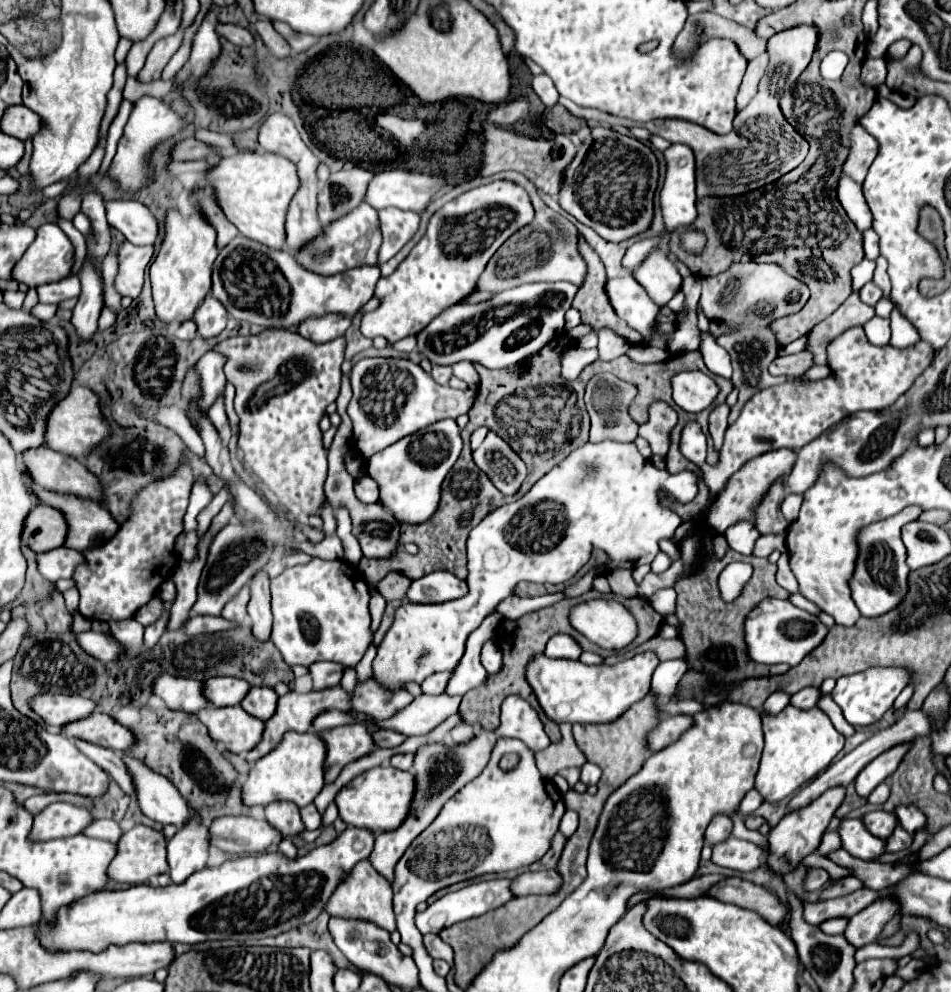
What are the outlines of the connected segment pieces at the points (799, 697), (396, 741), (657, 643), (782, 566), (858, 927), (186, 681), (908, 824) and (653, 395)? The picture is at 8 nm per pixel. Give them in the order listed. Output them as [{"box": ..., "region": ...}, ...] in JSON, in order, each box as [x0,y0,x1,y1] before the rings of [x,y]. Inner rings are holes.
[{"box":[789,688,821,710],"region":[[[803,688],[803,690],[799,690],[797,694],[791,696],[789,704],[795,706],[795,708],[801,708],[801,710],[809,710],[809,708],[817,706],[819,696],[821,696],[821,692],[817,688]]]},{"box":[371,730,405,748],"region":[[[377,730],[371,734],[371,738],[377,748],[395,748],[405,740],[405,736],[399,736],[393,730]]]},{"box":[635,636,685,660],"region":[[[655,636],[651,640],[647,640],[645,644],[641,644],[639,648],[635,648],[635,652],[645,652],[651,650],[657,656],[661,656],[661,660],[673,660],[673,658],[685,658],[685,644],[679,640],[665,640],[661,636]]]},{"box":[777,552,799,592],"region":[[[783,552],[779,562],[777,562],[777,566],[779,566],[779,570],[777,570],[777,584],[783,586],[789,592],[797,592],[799,590],[797,588],[797,580],[795,580],[795,576],[793,576],[793,572],[791,572],[787,562],[789,562],[789,556],[787,556],[787,552]]]},{"box":[843,898,899,948],"region":[[[883,898],[855,914],[855,918],[849,920],[843,936],[855,946],[861,948],[865,944],[875,942],[877,934],[883,930],[889,918],[899,914],[899,904],[893,898]]]},{"box":[153,674,207,714],"region":[[[161,674],[153,680],[153,694],[159,696],[167,704],[167,708],[183,710],[189,714],[207,706],[207,700],[201,690],[203,684],[191,678],[175,678],[171,674]]]},{"box":[893,806,927,834],"region":[[[897,806],[893,810],[895,818],[899,818],[899,824],[909,832],[909,834],[915,834],[921,826],[927,824],[927,818],[923,816],[923,812],[917,808],[917,806]]]},{"box":[613,362,675,422],"region":[[[615,362],[613,366],[615,376],[621,380],[633,382],[639,388],[637,398],[633,400],[629,414],[635,422],[647,422],[647,408],[655,400],[667,400],[673,404],[671,398],[671,376],[675,372],[653,372],[653,364],[635,364],[635,362]]]}]

